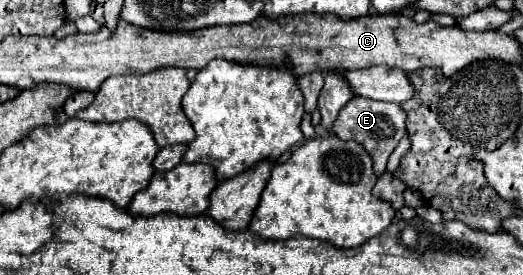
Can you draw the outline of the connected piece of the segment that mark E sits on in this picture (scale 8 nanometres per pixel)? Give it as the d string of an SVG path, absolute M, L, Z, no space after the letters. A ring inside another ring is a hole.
M362 96L352 98L338 114L336 122L332 124L332 132L342 140L356 140L360 142L374 160L374 170L380 176L386 170L386 162L392 150L398 146L400 138L406 136L406 112L400 104L384 104L378 100L368 100Z

